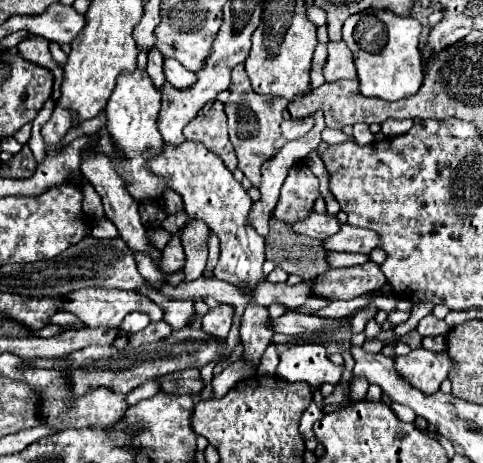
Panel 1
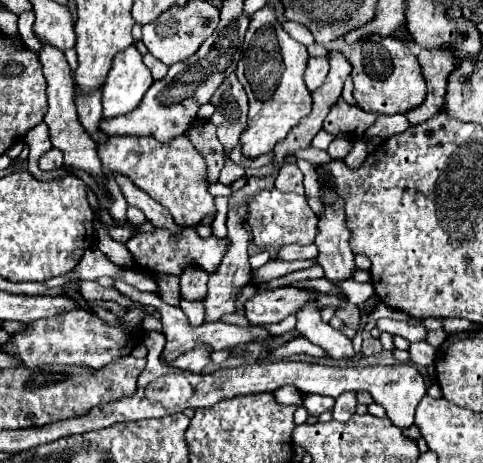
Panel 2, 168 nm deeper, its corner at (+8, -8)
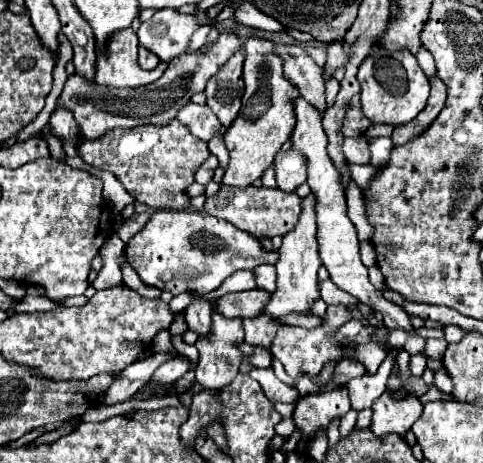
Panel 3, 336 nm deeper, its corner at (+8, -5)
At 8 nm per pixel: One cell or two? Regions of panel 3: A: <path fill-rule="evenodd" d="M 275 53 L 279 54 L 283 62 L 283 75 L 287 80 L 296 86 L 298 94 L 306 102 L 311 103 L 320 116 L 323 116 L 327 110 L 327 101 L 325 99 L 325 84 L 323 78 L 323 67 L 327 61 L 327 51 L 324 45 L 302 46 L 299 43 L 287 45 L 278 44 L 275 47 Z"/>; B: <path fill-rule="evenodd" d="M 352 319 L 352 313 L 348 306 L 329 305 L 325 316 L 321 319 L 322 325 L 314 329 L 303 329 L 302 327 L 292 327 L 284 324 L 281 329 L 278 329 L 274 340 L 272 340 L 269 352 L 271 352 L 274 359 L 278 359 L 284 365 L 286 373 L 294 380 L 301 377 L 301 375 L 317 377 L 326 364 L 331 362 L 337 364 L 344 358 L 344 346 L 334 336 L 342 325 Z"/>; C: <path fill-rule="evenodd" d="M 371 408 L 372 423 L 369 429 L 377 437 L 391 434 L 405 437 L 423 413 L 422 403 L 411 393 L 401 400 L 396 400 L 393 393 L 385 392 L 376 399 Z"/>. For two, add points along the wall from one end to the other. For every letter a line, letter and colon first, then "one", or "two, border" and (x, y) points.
A: two, border (304, 46), (304, 49), (311, 58), (322, 68)
B: one
C: one

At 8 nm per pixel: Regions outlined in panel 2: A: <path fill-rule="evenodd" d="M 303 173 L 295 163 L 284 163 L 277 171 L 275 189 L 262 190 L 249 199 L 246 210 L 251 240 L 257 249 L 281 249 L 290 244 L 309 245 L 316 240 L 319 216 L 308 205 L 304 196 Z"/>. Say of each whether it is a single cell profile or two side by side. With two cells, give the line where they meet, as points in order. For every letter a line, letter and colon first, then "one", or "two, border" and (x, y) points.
A: two, border (274, 189), (289, 192), (303, 195)

